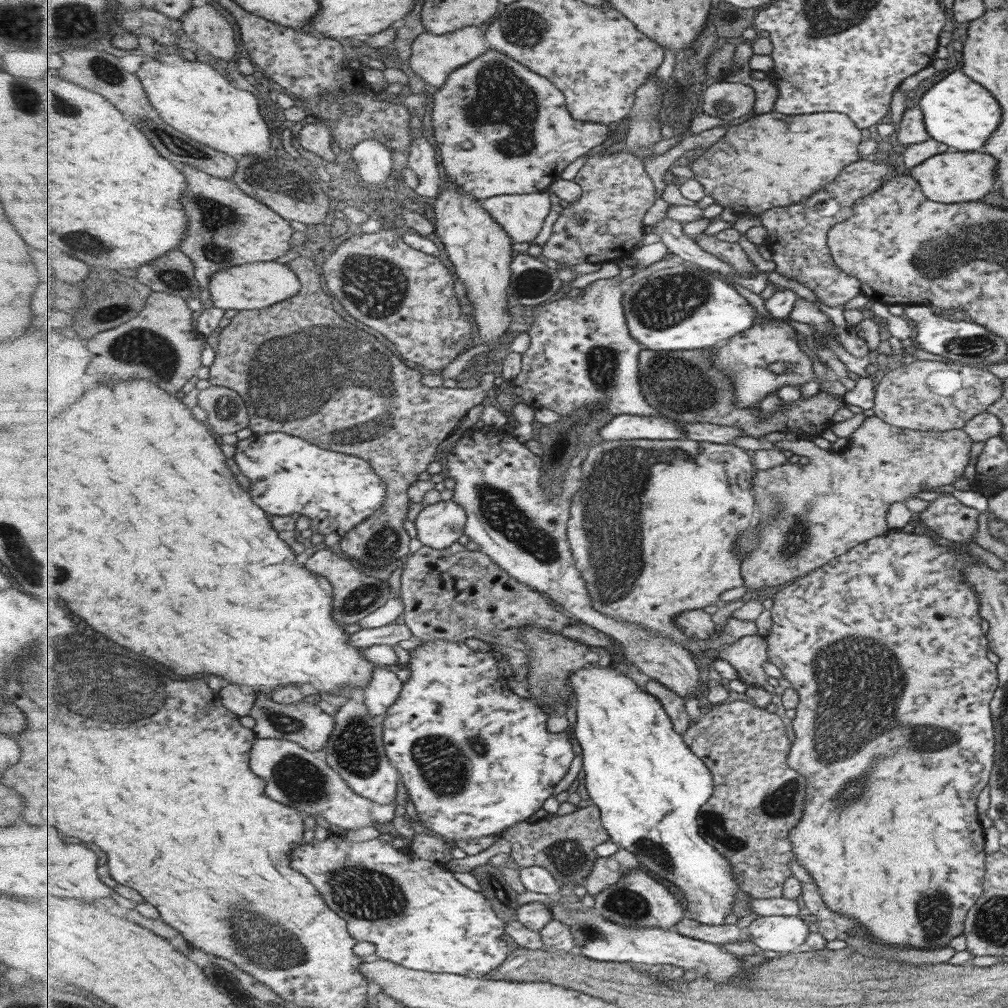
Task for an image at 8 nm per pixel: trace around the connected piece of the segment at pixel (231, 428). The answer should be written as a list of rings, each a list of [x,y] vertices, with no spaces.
[[[213,385],[201,391],[198,397],[199,406],[209,415],[208,422],[220,436],[251,427],[249,406],[236,389]]]

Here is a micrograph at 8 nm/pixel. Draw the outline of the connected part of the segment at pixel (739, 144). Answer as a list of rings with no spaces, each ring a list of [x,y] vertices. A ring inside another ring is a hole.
[[[772,112],[772,114],[764,114],[764,116],[758,116],[758,118],[752,118],[740,126],[732,126],[730,128],[730,134],[720,140],[718,144],[712,146],[708,151],[699,157],[693,164],[692,169],[695,173],[695,178],[704,184],[707,196],[713,197],[716,202],[722,206],[730,206],[736,214],[760,214],[763,215],[766,211],[776,208],[776,206],[792,206],[792,204],[800,204],[800,202],[806,203],[806,198],[811,198],[812,194],[816,190],[820,190],[822,186],[830,184],[840,172],[843,172],[844,168],[850,164],[858,163],[860,160],[868,160],[866,156],[861,158],[861,154],[858,153],[858,144],[862,142],[862,136],[860,136],[860,128],[854,125],[854,121],[850,120],[848,115],[840,112],[820,112],[820,114],[814,114],[814,116],[786,116],[786,114],[778,114],[778,112]]]

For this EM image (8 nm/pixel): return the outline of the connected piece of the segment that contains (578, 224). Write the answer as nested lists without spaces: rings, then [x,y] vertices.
[[[595,152],[575,181],[583,187],[582,199],[564,208],[541,257],[568,265],[627,262],[627,256],[644,244],[644,218],[658,202],[658,186],[648,174],[646,164],[630,153]]]

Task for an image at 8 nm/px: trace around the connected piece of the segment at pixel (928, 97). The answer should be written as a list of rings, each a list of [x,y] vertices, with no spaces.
[[[952,72],[944,80],[934,84],[918,102],[924,114],[924,127],[927,134],[938,143],[944,144],[957,152],[978,150],[988,136],[1000,124],[1000,106],[998,102],[974,80],[963,72]]]

